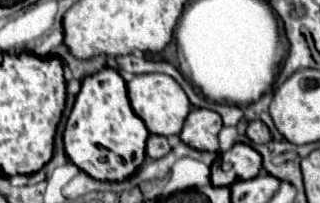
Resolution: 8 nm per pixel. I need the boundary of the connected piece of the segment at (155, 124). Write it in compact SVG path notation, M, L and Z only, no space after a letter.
M146 73L146 75L136 75L130 83L128 83L128 97L130 97L130 105L134 109L134 113L144 121L146 129L154 135L148 137L146 141L146 153L150 159L160 159L170 151L168 145L168 135L176 135L182 131L182 125L192 109L184 89L170 77L170 75L162 75L162 73Z

